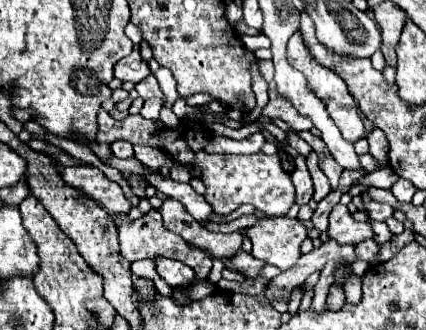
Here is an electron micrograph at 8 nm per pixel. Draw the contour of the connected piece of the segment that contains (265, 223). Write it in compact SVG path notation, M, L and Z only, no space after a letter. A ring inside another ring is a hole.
M260 217L256 225L244 229L252 241L252 255L260 261L290 269L300 259L300 245L308 237L308 229L300 219Z

